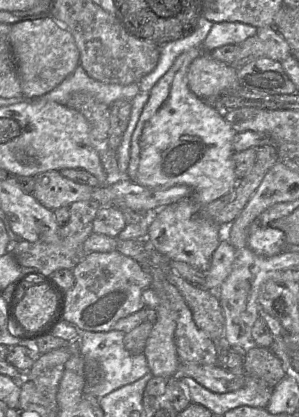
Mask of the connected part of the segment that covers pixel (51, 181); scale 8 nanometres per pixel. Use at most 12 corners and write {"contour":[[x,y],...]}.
{"contour":[[59,171],[35,176],[32,195],[54,211],[91,200],[89,185]]}

